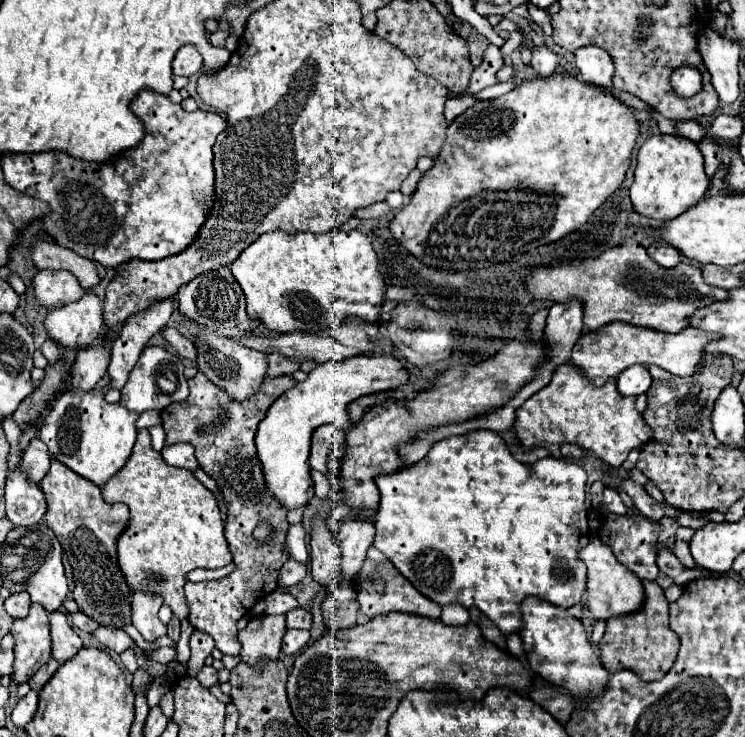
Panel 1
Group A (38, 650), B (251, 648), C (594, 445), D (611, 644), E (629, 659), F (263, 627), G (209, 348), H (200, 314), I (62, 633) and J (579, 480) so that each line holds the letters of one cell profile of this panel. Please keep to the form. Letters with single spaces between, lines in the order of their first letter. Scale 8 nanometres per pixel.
A
B F
C
D E
G
H
I
J

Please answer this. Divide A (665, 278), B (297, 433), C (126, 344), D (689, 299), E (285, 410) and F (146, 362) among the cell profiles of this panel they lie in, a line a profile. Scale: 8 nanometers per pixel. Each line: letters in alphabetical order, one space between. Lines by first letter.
A D
B E
C
F

